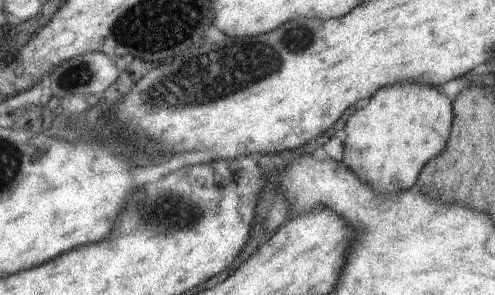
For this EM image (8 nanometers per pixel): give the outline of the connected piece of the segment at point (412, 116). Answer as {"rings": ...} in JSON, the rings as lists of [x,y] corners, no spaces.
{"rings":[[[403,82],[379,88],[369,106],[357,109],[346,121],[342,163],[377,194],[411,188],[427,160],[445,148],[453,119],[451,100],[437,86]]]}

